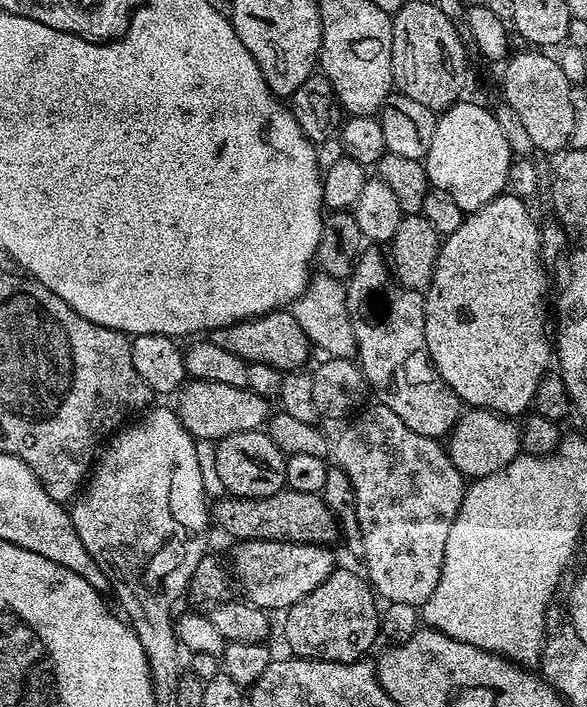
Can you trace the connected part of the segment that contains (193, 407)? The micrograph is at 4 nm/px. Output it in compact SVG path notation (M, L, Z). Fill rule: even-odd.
M189 379L180 389L178 399L180 401L174 404L174 411L180 417L182 426L197 441L218 442L230 434L261 431L270 415L269 397L260 396L248 388L225 386L222 382Z

